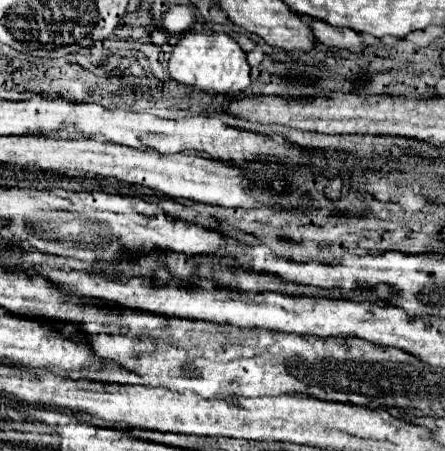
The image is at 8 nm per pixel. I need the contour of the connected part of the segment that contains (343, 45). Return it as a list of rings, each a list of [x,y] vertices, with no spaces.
[[[311,21],[311,29],[313,29],[317,41],[321,41],[323,45],[337,47],[337,49],[347,49],[347,51],[353,51],[353,53],[359,53],[359,51],[365,49],[363,39],[351,29],[329,27],[323,21]]]

